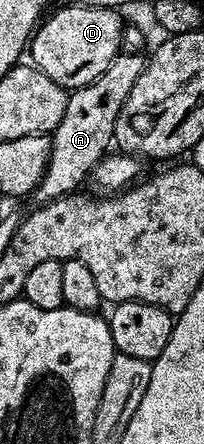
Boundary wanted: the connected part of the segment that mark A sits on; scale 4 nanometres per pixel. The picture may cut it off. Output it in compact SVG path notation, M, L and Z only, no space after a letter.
M119 54L95 81L89 82L83 88L74 89L68 95L65 115L55 131L50 133L51 157L45 174L33 193L36 201L46 202L74 193L78 189L75 187L82 180L84 183L99 161L108 155L115 139L117 114L121 106L125 106L125 98L129 98L129 90L133 90L133 82L137 82L144 67L145 60L142 55Z

